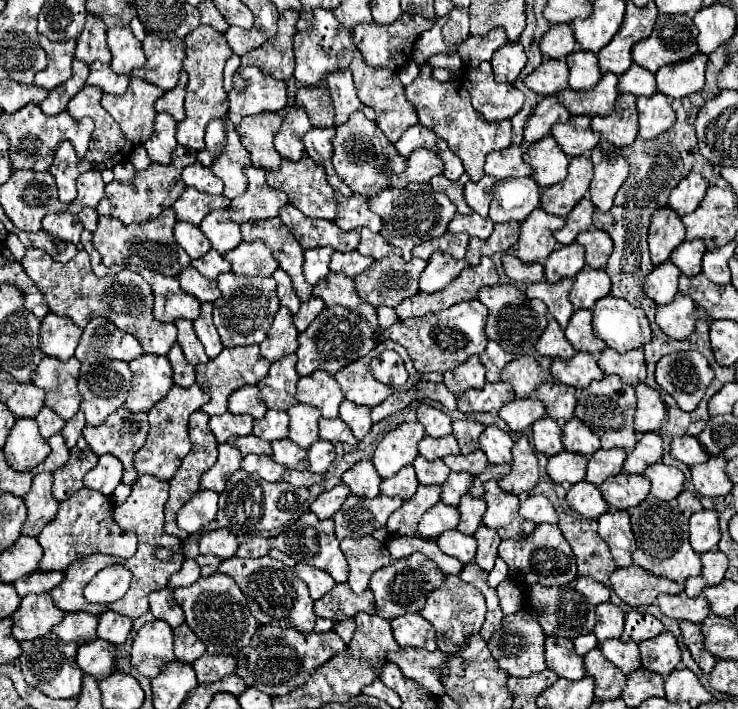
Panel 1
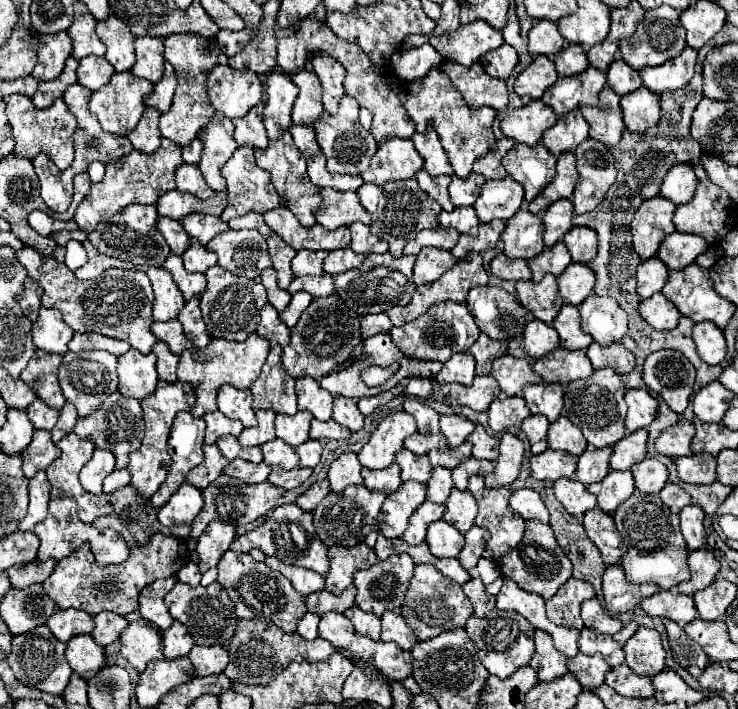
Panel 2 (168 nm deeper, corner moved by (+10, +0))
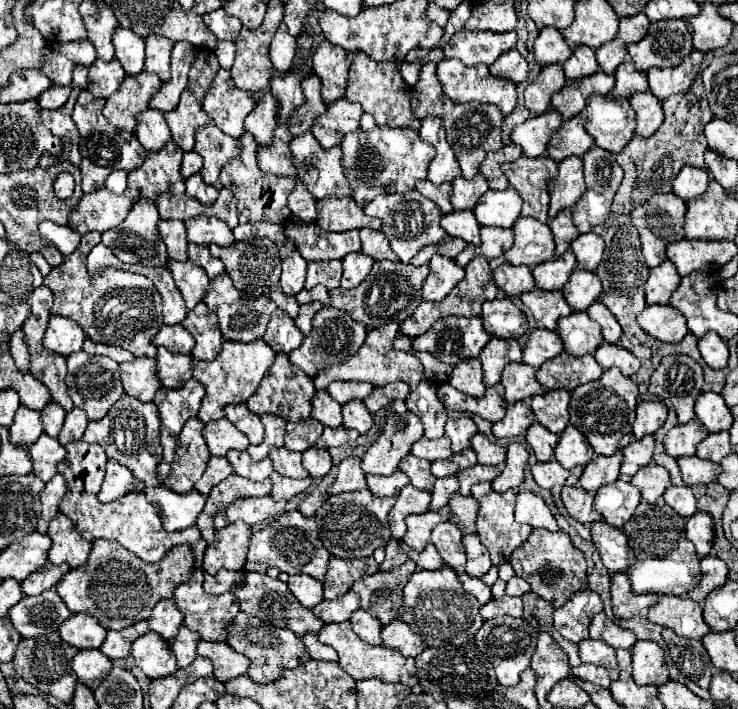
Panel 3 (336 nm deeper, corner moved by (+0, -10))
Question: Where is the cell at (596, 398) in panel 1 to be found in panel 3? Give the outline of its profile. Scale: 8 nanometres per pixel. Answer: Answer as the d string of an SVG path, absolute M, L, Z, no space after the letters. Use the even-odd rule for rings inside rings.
M618 368L606 370L600 380L588 382L578 386L570 392L570 424L576 426L596 454L612 456L614 452L622 450L634 440L632 434L632 420L634 420L634 408L638 402L638 388L632 382L632 378L624 376Z

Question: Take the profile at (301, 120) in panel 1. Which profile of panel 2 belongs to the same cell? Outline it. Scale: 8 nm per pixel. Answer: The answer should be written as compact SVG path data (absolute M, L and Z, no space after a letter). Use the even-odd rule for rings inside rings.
M272 70L266 80L264 100L264 126L270 140L278 140L284 130L292 126L292 104L298 96L298 88L290 82L290 76L282 70Z

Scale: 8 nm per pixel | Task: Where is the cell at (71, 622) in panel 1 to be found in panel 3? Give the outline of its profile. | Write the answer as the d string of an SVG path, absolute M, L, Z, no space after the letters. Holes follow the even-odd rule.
M72 614L66 622L60 624L60 636L78 650L100 648L106 638L106 630L96 622L96 618L88 614Z

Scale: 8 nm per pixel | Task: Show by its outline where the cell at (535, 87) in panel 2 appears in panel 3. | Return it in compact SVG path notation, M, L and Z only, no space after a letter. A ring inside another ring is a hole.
M560 64L544 66L540 76L536 78L536 82L524 90L526 108L532 114L544 114L550 108L550 100L552 100L554 92L560 92L564 88L564 84L566 84L566 78L564 78Z

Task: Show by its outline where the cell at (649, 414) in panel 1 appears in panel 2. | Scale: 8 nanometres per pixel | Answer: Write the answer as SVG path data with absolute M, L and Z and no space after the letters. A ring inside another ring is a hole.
M626 390L624 400L628 404L628 414L626 414L628 432L646 428L654 420L658 410L658 400L650 396L648 390Z

